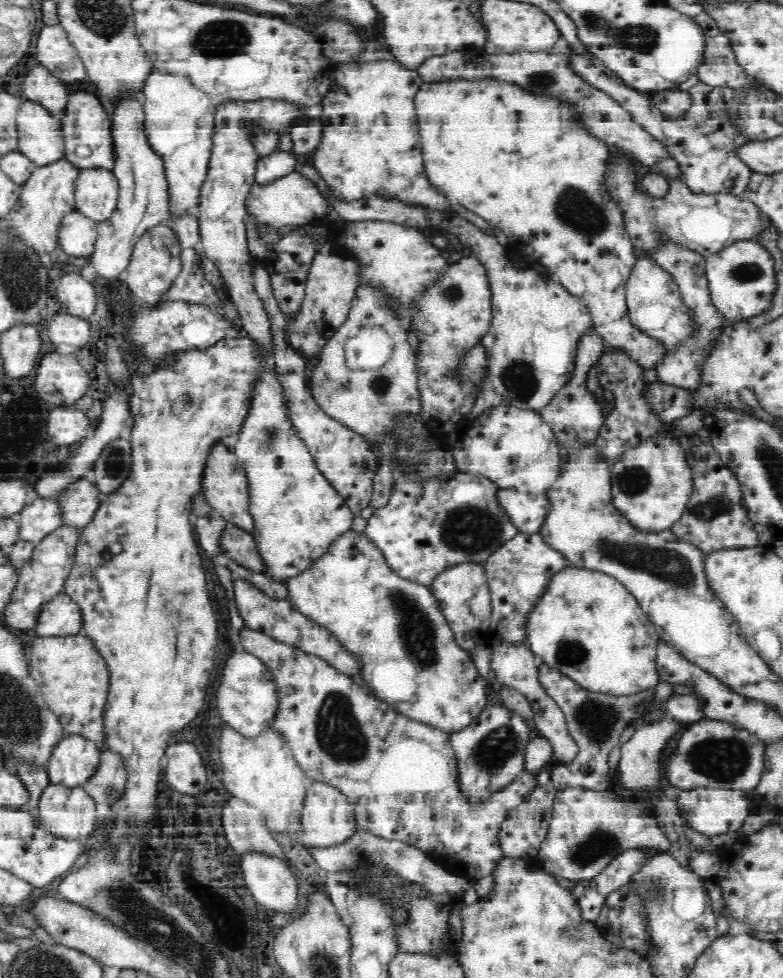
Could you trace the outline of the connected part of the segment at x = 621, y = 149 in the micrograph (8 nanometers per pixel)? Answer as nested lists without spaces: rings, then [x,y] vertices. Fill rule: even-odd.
[[[487,51],[484,56],[472,56],[470,53],[454,52],[442,57],[428,58],[416,69],[423,83],[432,84],[450,81],[500,81],[502,84],[514,85],[524,93],[554,100],[562,108],[575,112],[575,121],[586,136],[606,145],[616,155],[622,156],[631,164],[652,166],[660,158],[668,156],[666,149],[652,138],[640,124],[633,120],[632,114],[617,99],[612,98],[605,90],[600,90],[588,82],[573,69],[570,52],[550,54],[550,51],[517,51],[514,53],[493,54]]]

